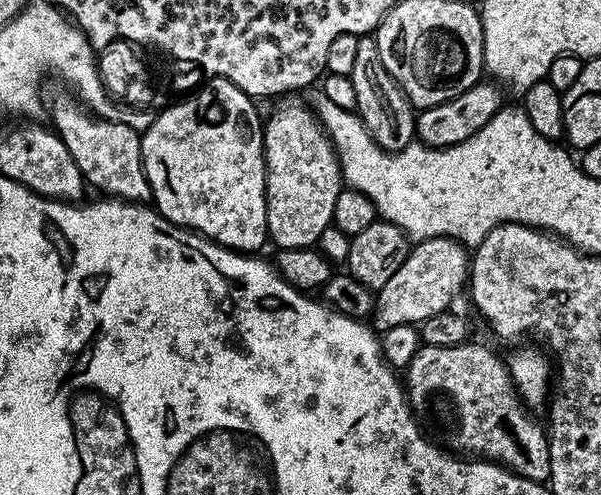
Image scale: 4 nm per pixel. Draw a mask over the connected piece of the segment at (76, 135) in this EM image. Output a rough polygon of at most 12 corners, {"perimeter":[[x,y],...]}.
{"perimeter":[[71,91],[50,124],[85,181],[151,201],[141,133],[93,114]]}

